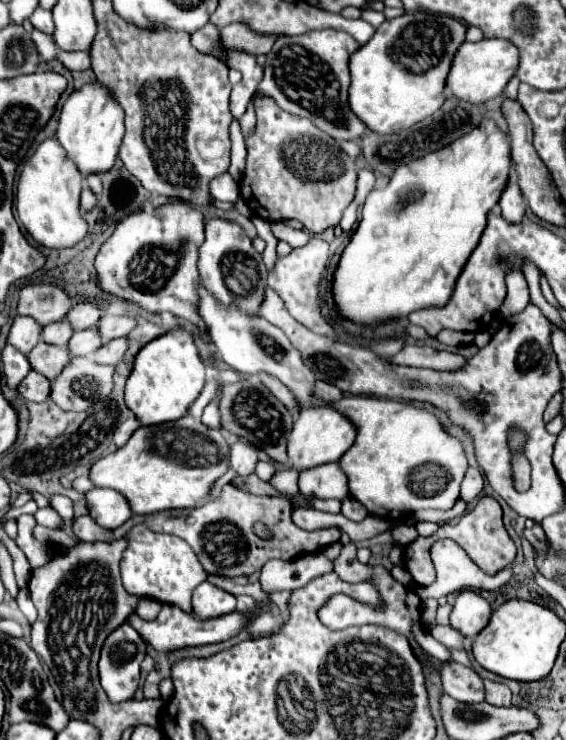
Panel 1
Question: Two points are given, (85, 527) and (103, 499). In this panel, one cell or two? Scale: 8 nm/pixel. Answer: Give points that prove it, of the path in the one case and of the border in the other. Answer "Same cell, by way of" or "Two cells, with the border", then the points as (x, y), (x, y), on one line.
Two cells, with the border (88, 514), (99, 525), (109, 529), (120, 527), (134, 514)

